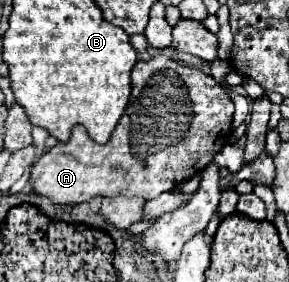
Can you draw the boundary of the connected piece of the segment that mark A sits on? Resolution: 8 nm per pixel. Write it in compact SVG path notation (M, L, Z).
M156 54L152 60L138 62L134 66L130 104L120 118L112 140L108 144L96 144L82 126L74 126L76 130L72 130L72 136L66 144L54 146L34 162L30 170L32 190L50 198L58 206L82 204L94 196L138 196L144 200L156 198L166 190L178 188L214 160L214 156L230 140L232 114L234 102L210 74L188 68L164 54Z

